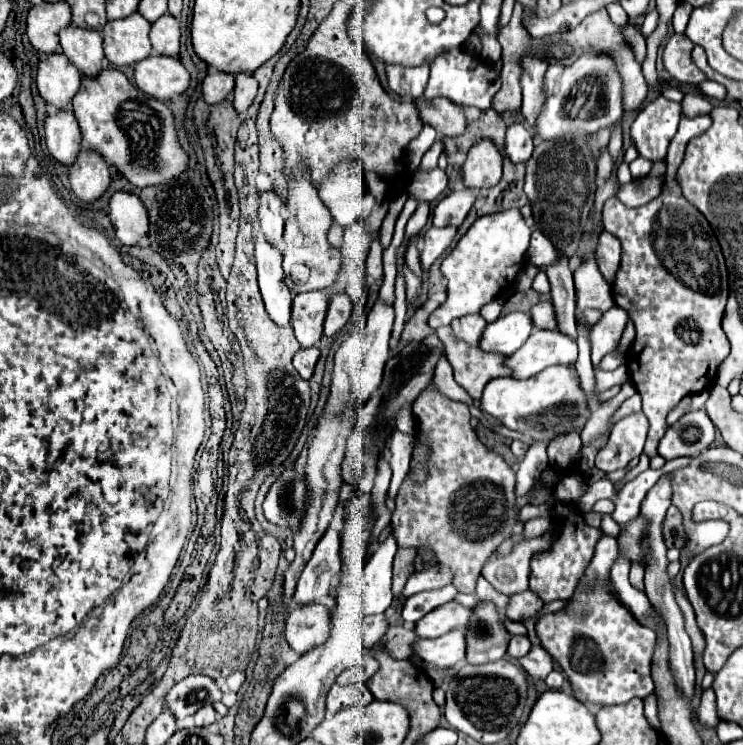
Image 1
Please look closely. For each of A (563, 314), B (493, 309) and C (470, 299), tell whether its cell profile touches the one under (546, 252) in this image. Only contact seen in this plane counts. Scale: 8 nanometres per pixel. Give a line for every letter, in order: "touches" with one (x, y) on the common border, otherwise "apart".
A: touches (550, 263)
B: apart
C: touches (529, 245)

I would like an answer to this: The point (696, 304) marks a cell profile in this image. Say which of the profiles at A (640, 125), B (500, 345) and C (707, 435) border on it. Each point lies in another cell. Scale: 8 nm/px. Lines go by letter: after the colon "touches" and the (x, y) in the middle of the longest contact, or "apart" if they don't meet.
A: touches (672, 137)
B: apart
C: touches (661, 438)

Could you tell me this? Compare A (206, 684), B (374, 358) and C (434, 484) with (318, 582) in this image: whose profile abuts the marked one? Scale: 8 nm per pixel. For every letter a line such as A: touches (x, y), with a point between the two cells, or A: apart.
A: apart
B: touches (306, 563)
C: apart

